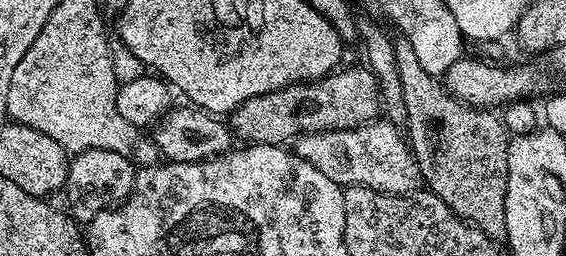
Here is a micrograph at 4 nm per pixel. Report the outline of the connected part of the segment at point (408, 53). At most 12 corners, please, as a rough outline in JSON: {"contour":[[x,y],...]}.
{"contour":[[393,41],[423,185],[506,235],[510,134]]}

